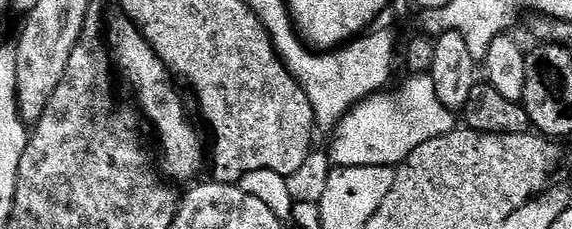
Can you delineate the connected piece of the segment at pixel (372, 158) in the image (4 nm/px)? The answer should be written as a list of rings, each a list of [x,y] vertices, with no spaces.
[[[427,77],[415,79],[413,87],[403,87],[400,91],[384,90],[382,93],[371,94],[364,97],[348,112],[343,127],[337,131],[339,136],[347,143],[348,166],[375,166],[392,168],[393,163],[407,161],[413,150],[427,142],[427,135],[433,138],[438,136],[435,131],[442,135],[447,132],[447,117],[451,111],[437,94],[437,89],[431,85]]]

